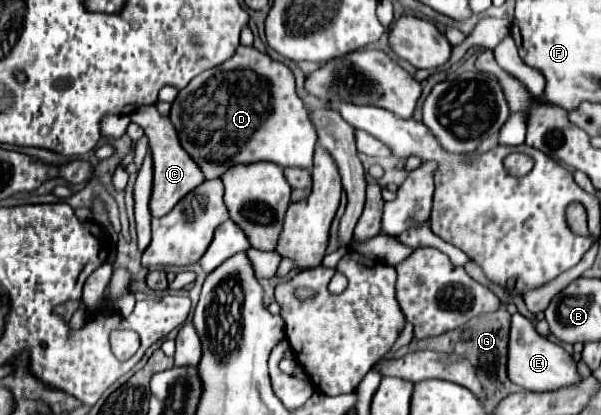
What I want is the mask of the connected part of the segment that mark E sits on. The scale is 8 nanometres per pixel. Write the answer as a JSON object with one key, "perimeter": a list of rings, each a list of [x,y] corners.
{"perimeter":[[[515,313],[511,317],[511,333],[509,333],[509,353],[507,353],[507,375],[511,381],[527,391],[555,391],[567,385],[579,383],[579,373],[575,367],[575,361],[571,355],[557,343],[549,341],[547,337],[541,337],[535,331],[535,325],[523,317],[521,313]]]}

